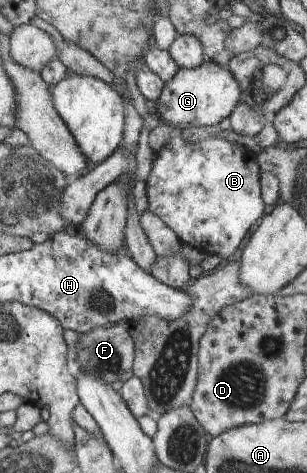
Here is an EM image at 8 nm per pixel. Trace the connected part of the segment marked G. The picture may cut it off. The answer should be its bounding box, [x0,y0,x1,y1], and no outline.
[156,59,243,130]

